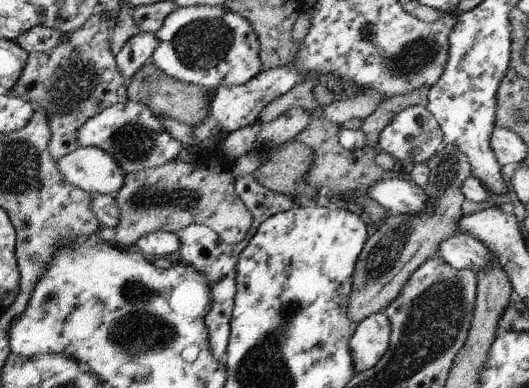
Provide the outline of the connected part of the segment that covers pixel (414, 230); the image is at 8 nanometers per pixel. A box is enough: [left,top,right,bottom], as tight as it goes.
[347,144,472,323]

